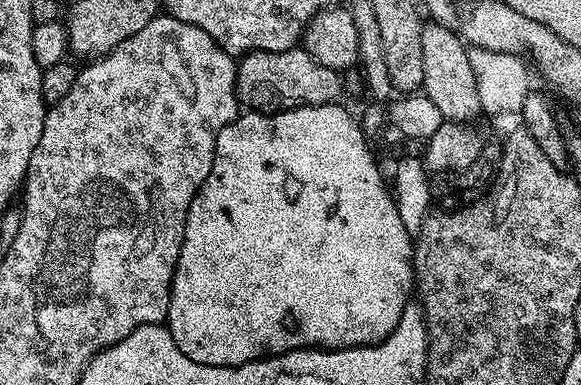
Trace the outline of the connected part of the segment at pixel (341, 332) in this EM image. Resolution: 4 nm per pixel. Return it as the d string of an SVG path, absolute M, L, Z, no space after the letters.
M339 103L323 104L322 106L288 106L283 110L276 110L269 114L264 110L248 110L237 115L218 134L218 142L214 150L214 162L210 166L210 174L206 182L196 191L194 202L190 202L190 210L186 214L186 226L184 227L184 237L182 238L182 250L178 254L178 262L174 270L172 279L172 289L170 290L170 302L168 303L168 319L166 326L182 354L194 362L202 362L206 366L226 366L233 368L239 364L249 364L252 360L262 360L266 356L280 356L284 352L293 352L295 348L357 348L363 344L380 344L398 326L402 314L408 309L410 297L414 292L414 269L412 266L412 253L414 251L414 238L402 226L402 214L398 214L395 195L384 185L384 176L380 173L380 168L376 165L376 156L372 153L373 146L368 137L364 135L361 128L361 121L356 116L352 117L346 109L340 108Z

